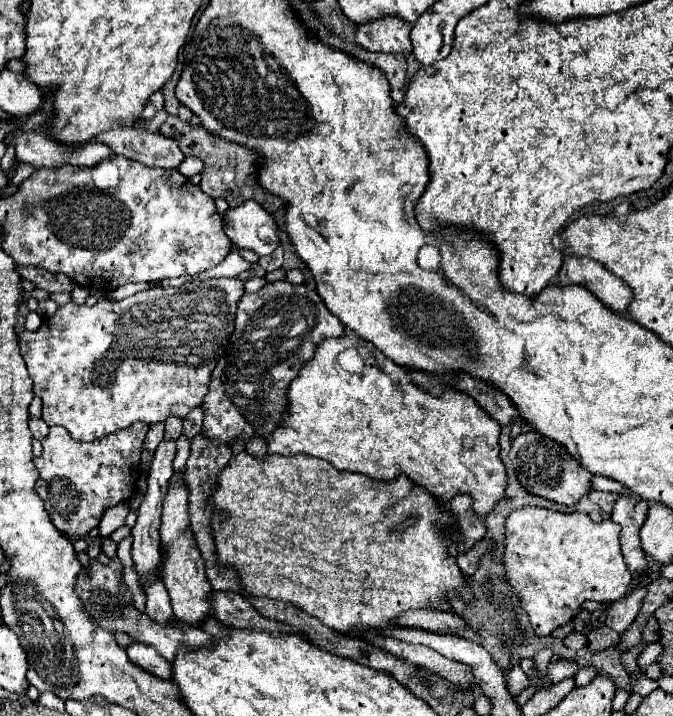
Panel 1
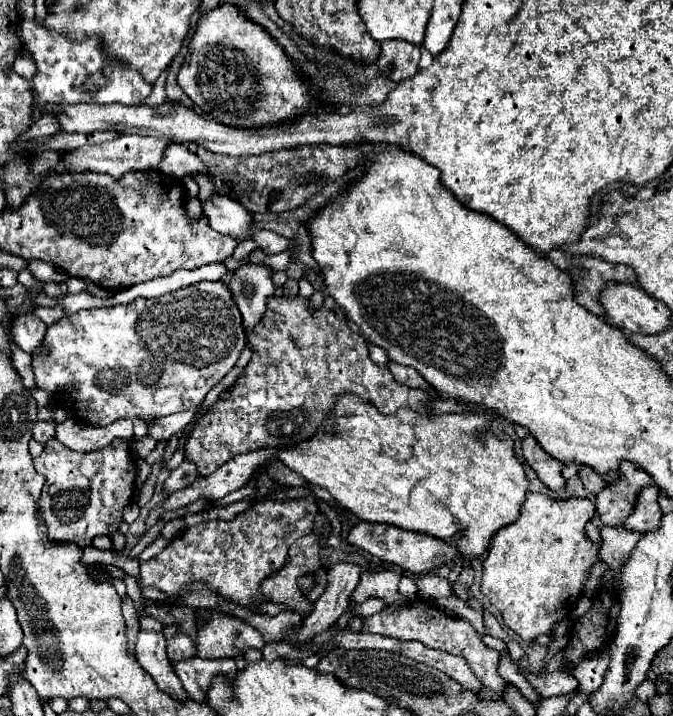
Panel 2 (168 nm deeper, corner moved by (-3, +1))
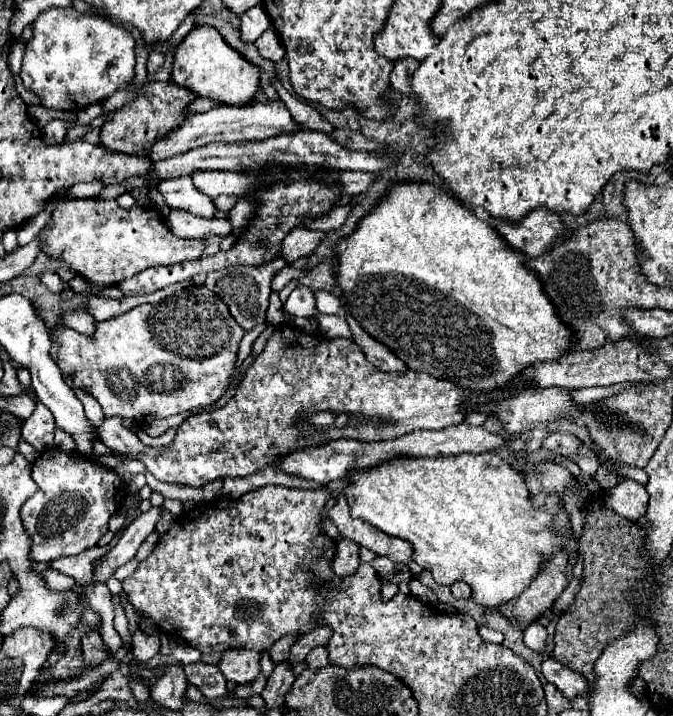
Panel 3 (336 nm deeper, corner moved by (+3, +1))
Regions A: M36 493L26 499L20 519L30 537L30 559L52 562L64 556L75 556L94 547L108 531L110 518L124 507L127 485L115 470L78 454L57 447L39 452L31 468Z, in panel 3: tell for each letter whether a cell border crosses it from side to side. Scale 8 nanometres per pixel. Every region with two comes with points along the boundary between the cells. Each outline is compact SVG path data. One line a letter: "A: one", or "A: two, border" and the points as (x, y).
A: one

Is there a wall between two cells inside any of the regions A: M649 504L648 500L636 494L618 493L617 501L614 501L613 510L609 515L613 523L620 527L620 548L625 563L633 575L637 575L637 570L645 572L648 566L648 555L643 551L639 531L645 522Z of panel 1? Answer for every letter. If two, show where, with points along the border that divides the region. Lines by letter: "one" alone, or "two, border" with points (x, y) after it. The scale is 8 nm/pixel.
A: one

